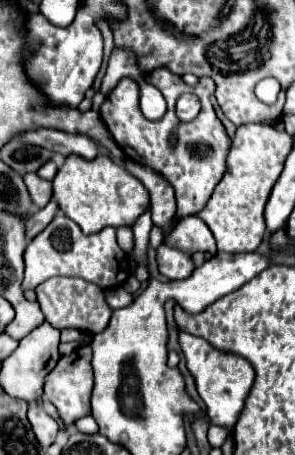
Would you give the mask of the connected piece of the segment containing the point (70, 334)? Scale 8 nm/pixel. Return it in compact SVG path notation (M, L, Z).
M66 328L62 330L62 342L80 342L80 344L90 344L92 338L80 330L74 330L74 328Z

